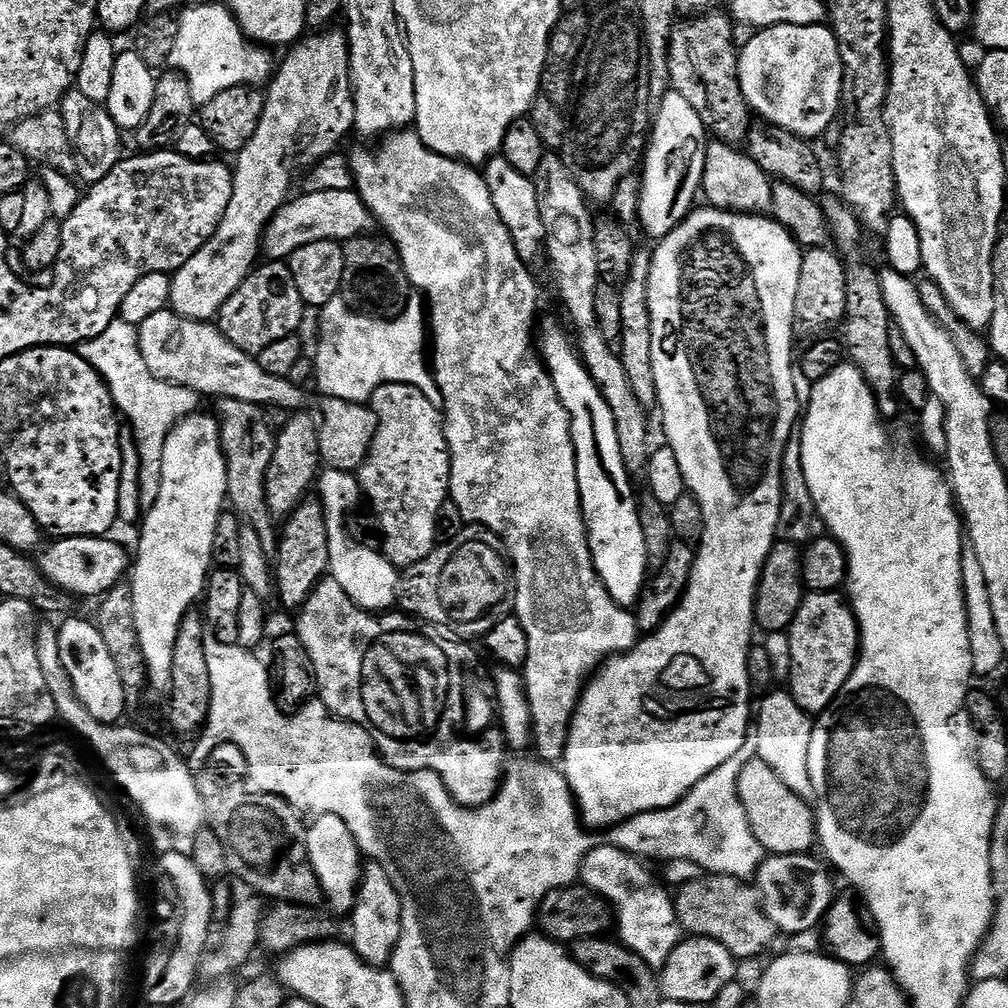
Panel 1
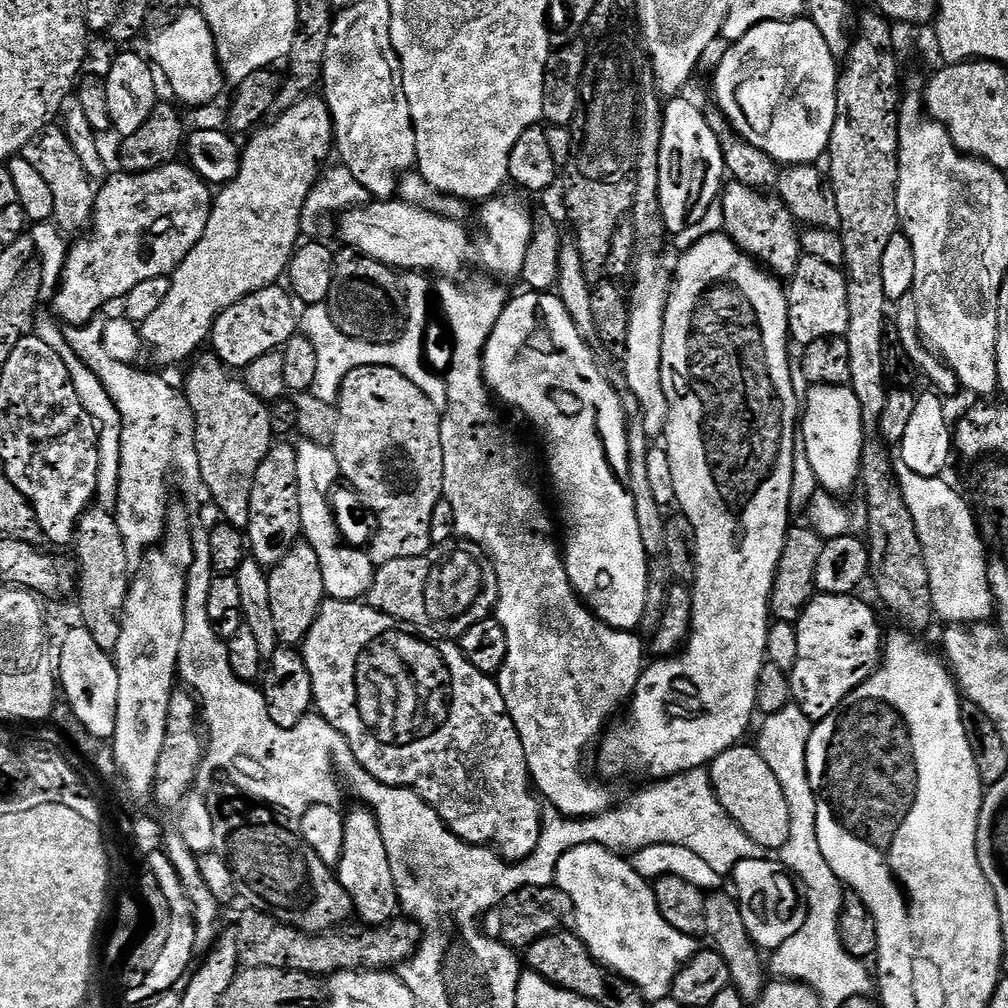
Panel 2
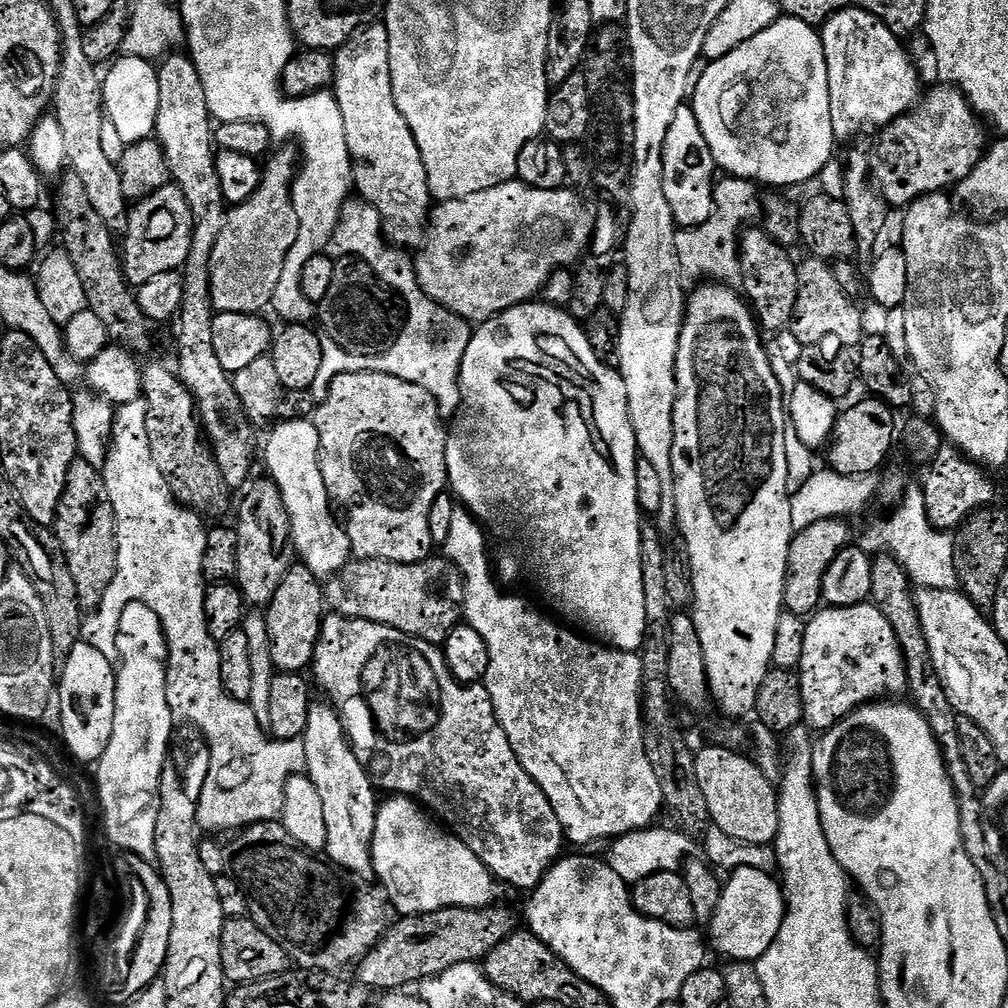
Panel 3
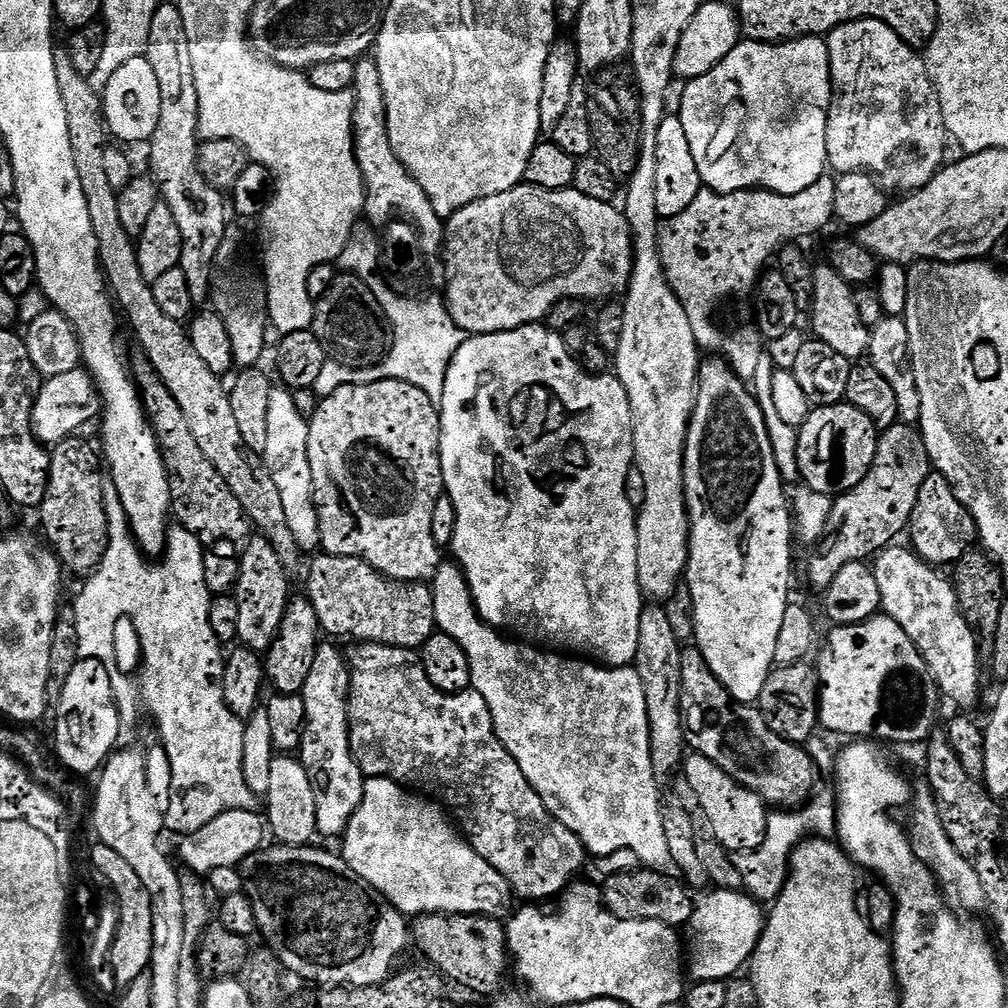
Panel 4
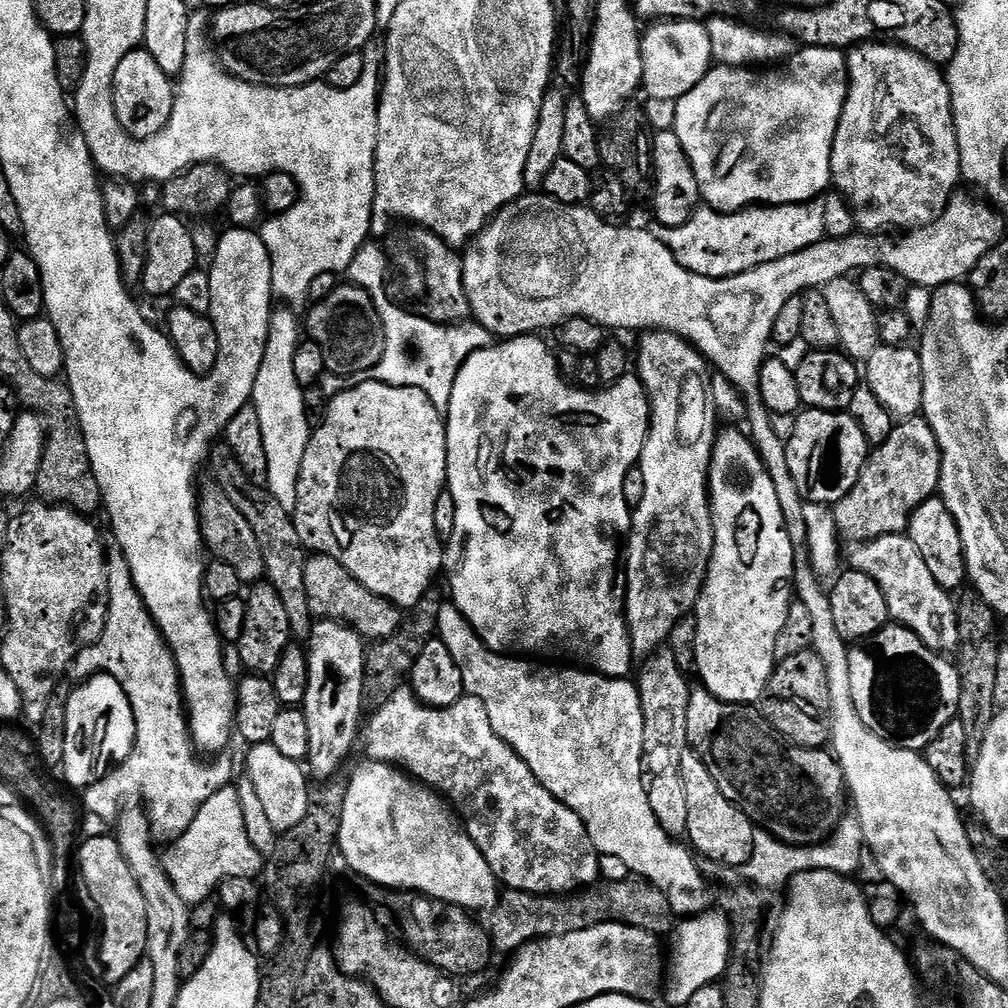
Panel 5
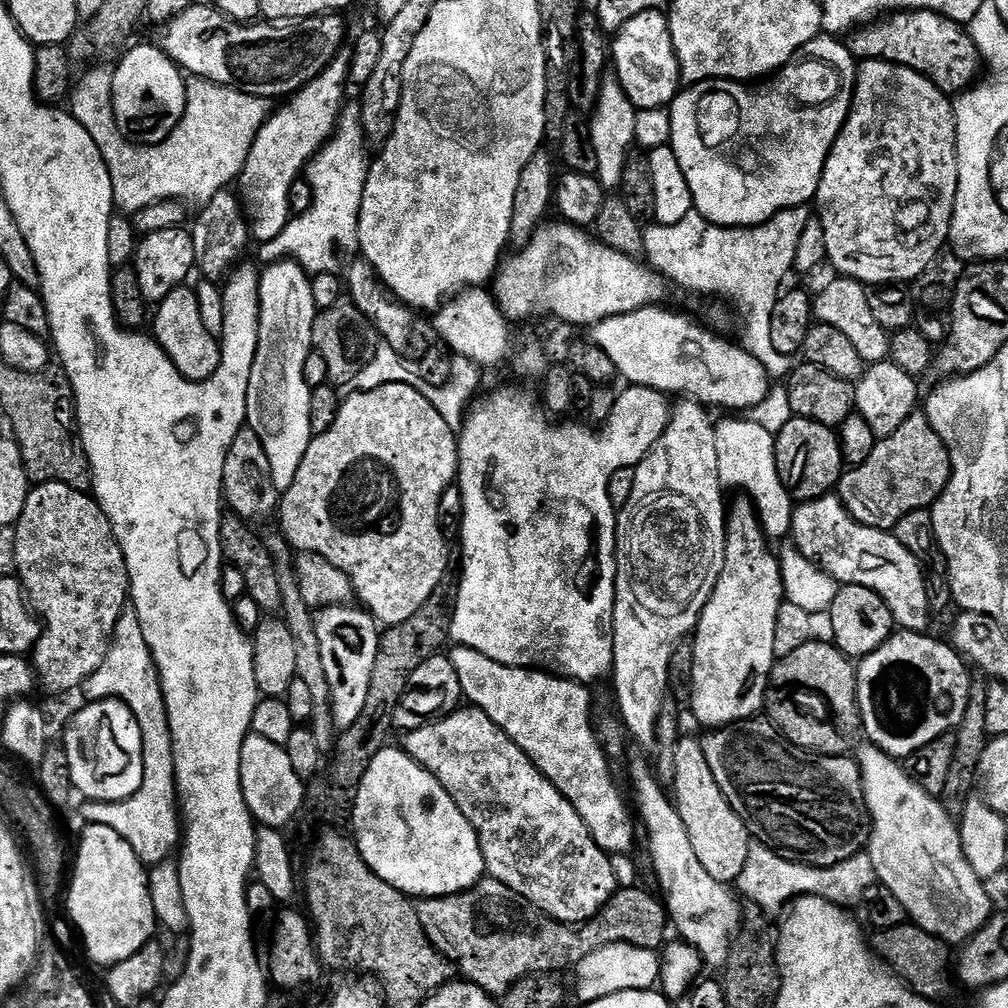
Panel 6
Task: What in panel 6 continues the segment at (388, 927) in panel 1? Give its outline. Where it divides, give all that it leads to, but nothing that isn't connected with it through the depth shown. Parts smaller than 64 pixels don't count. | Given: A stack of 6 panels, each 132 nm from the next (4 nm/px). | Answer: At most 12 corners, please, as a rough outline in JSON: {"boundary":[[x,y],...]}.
{"boundary":[[360,606],[315,617],[332,720],[366,706],[381,633]]}

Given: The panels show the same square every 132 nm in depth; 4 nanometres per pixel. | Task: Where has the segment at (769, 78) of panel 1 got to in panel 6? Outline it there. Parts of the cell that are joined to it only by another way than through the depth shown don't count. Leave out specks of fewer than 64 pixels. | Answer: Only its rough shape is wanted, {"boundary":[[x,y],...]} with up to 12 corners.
{"boundary":[[821,34],[767,82],[670,105],[693,209],[815,201],[858,61]]}

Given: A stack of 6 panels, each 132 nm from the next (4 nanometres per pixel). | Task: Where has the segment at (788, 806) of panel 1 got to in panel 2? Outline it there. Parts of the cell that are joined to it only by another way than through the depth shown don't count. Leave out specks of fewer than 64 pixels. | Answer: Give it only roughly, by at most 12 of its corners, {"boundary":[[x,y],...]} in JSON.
{"boundary":[[755,747],[710,765],[712,789],[758,846],[790,838],[790,809]]}

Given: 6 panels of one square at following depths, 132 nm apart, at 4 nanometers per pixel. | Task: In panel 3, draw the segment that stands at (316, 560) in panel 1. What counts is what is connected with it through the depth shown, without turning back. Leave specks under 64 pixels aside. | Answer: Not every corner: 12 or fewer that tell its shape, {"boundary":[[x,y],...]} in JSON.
{"boundary":[[293,563],[266,606],[276,672],[311,669],[321,577]]}

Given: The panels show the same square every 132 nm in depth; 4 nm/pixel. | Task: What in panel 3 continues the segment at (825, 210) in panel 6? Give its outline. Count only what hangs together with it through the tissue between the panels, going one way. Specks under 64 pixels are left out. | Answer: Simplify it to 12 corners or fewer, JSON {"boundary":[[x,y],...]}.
{"boundary":[[861,8],[824,21],[837,141],[916,107],[920,76]]}

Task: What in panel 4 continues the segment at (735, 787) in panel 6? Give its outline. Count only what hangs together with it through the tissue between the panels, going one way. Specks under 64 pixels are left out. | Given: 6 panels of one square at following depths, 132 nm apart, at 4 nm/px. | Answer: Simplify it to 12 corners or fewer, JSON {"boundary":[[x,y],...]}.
{"boundary":[[680,653],[685,745],[765,805],[807,804],[818,767]]}

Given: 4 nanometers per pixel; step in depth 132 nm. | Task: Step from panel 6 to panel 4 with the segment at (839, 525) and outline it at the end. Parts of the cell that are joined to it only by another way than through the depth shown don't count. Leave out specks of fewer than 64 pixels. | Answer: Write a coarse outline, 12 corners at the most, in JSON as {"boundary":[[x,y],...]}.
{"boundary":[[911,547],[874,560],[881,609],[940,695],[980,700],[974,634],[956,591]]}

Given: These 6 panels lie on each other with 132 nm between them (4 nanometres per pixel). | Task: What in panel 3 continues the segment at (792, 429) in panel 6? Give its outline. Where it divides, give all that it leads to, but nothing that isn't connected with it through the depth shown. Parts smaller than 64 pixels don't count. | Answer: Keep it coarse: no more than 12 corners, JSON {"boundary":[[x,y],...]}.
{"boundary":[[885,400],[837,415],[826,464],[838,474],[879,473],[897,443]]}

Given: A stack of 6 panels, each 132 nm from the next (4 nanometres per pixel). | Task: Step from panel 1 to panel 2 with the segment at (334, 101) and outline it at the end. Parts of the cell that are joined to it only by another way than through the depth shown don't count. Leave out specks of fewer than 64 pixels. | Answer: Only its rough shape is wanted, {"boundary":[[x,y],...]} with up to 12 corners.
{"boundary":[[309,94],[243,145],[202,238],[139,325],[191,361],[222,310],[277,283],[334,152]]}

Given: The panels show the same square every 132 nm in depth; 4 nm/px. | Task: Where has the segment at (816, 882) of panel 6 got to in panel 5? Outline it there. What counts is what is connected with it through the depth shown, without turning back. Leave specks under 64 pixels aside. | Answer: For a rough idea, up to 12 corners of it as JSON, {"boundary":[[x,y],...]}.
{"boundary":[[862,824],[828,841],[788,845],[757,831],[753,883],[785,887],[818,869],[854,876],[866,856]]}

